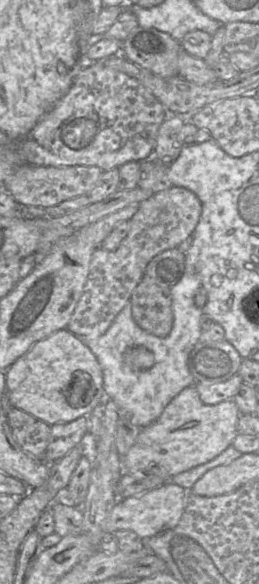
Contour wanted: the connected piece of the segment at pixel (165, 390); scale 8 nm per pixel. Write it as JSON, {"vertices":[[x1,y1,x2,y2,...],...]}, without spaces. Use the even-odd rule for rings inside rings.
{"vertices":[[190,286,185,287,185,289,183,291,179,291,177,293,177,295,175,295,174,297,173,297,173,293,171,293,174,321,173,321,173,327,171,329,171,332,166,337,155,336,155,335,145,331,141,327,139,327,133,319,131,305,130,305,130,301,129,301,125,305,125,307,118,313,118,315,115,317,114,321,112,322,111,326,109,327,109,329,104,334,102,334,101,336,98,336,95,339,82,339,86,343,86,345,90,348,92,353,95,355,95,357,102,369,103,387,104,387,105,396,107,398,109,398,110,400,112,400,116,404,117,409,120,411,120,417,126,417,133,425,139,426,141,428,145,428,145,427,149,426,156,419,158,419,159,416,161,415,161,413,163,412,163,410,165,409,165,407,183,389,185,389,186,387,189,387,189,386,195,386,195,379,193,378,193,375,189,371,188,359,189,359,190,353,194,349,195,345,199,342,200,335,201,335,201,323,202,323,203,316,202,316,202,308,199,308,196,305,192,305,191,298,187,298,187,294,189,294,189,291,190,291,188,289,193,289,193,287,190,287],[139,346,147,348,155,356,155,364,147,370,135,369,132,367,132,365,129,362,129,351,132,348,139,347]]}

